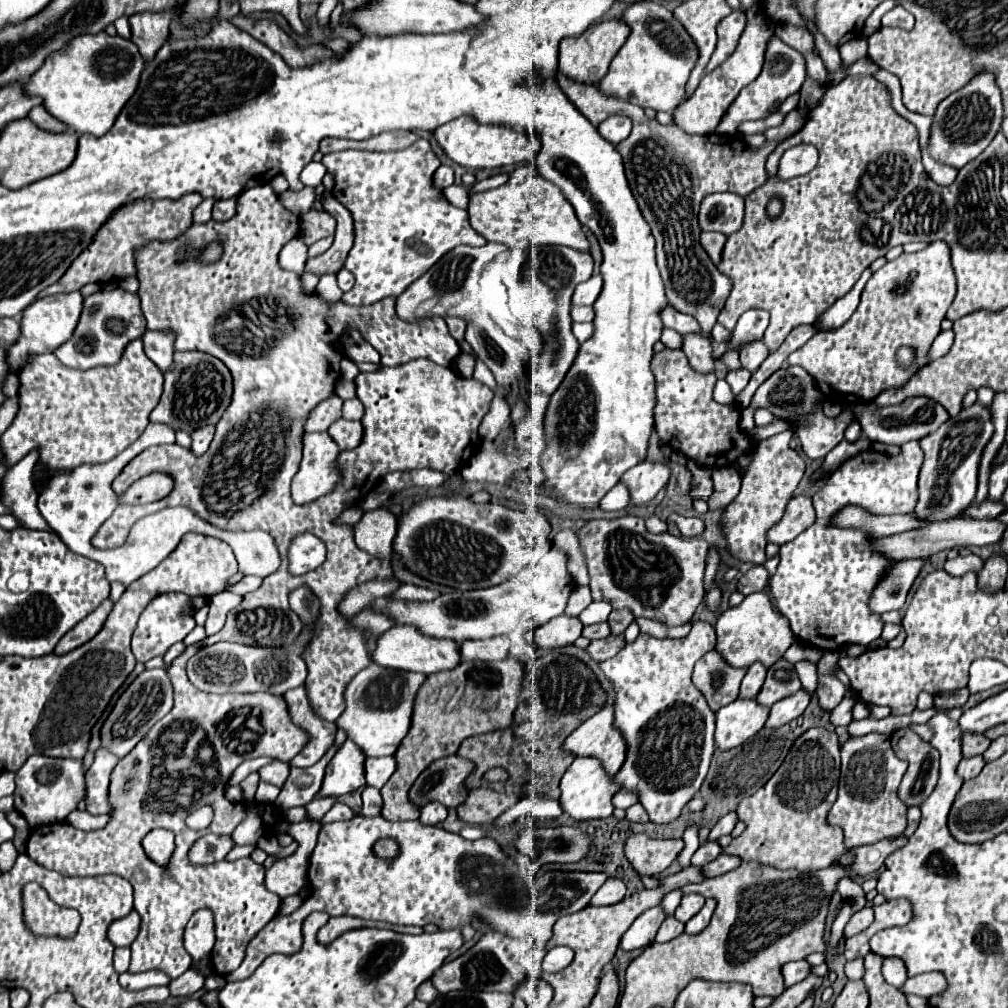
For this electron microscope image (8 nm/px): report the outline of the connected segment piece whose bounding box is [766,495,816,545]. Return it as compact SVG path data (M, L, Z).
M804 495L792 497L784 517L774 527L770 527L770 531L766 533L766 539L776 545L792 541L796 535L808 529L814 523L814 519L816 519L816 513L812 507L812 499Z

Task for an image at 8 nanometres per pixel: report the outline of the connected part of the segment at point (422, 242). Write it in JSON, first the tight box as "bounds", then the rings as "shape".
{"bounds":[322,139,486,305],"shape":[[[426,139],[402,151],[340,151],[322,157],[322,165],[334,177],[332,197],[354,217],[354,247],[344,267],[354,273],[354,287],[344,293],[346,305],[372,305],[386,297],[398,297],[410,283],[422,277],[446,251],[458,245],[480,247],[486,239],[468,221],[468,211],[450,205],[432,187],[432,175],[440,161]]]}

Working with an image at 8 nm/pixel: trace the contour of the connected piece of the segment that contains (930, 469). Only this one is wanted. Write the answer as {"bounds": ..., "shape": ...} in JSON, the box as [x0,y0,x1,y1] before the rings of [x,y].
{"bounds":[914,403,992,523],"shape":[[[974,403],[972,407],[962,409],[956,417],[950,417],[940,425],[936,433],[930,433],[920,439],[920,447],[924,451],[924,465],[920,469],[918,479],[918,503],[914,513],[918,519],[926,519],[926,523],[940,523],[960,517],[966,507],[970,507],[976,495],[976,475],[978,461],[984,445],[992,437],[992,423],[988,407]]]}

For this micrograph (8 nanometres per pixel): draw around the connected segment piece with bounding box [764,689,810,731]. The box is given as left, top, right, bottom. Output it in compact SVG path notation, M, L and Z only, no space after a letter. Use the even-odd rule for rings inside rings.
M800 689L796 695L790 695L778 703L774 703L774 707L770 709L768 721L764 723L764 729L776 729L782 727L786 723L790 723L792 719L800 717L804 713L804 709L810 703L810 693L806 693L804 689Z

